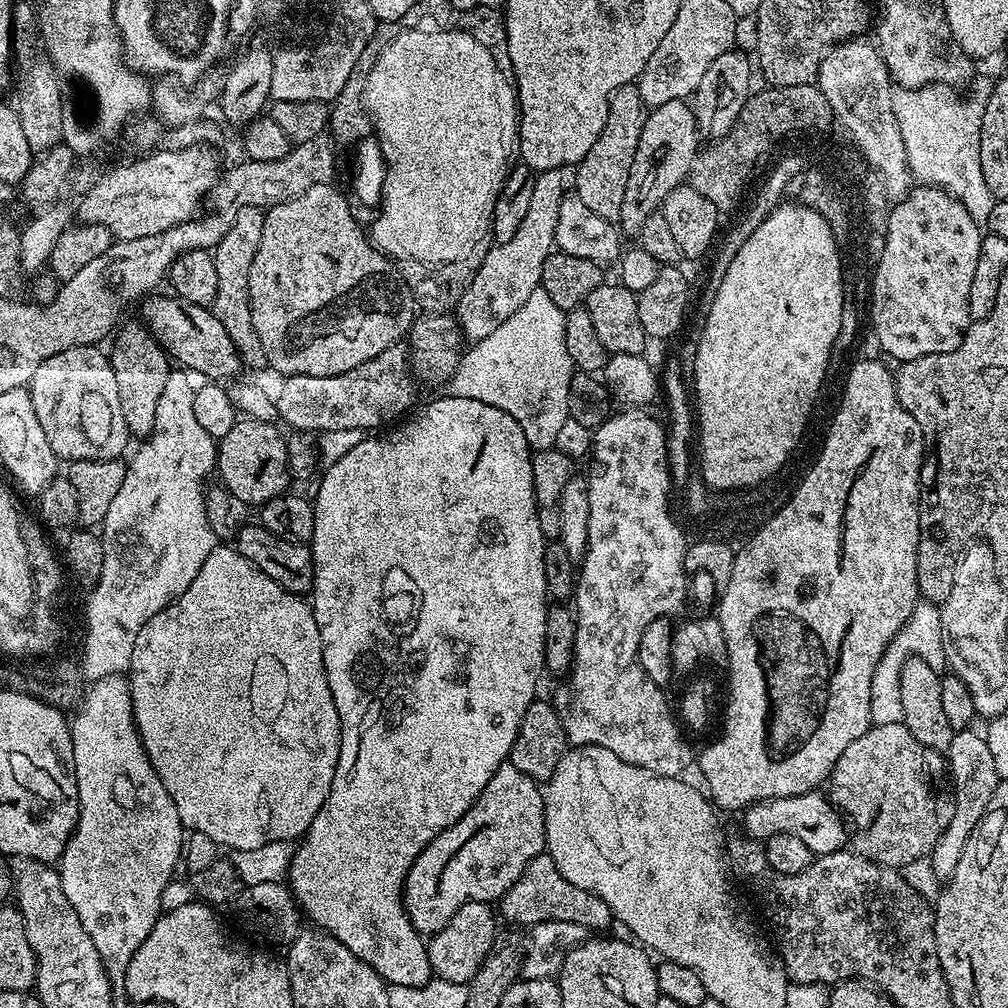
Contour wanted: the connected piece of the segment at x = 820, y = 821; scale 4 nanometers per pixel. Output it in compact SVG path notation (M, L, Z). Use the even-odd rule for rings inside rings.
M813 790L790 798L759 800L758 803L743 809L743 831L752 839L761 842L769 840L774 834L794 834L794 838L806 842L806 846L810 846L810 850L816 856L839 852L846 844L846 832L844 836L846 820L838 811L837 805L827 795L824 797L819 796L820 794L819 791Z

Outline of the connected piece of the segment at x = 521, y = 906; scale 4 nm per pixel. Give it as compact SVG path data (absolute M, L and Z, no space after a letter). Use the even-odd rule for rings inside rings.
M547 854L535 856L528 864L528 869L524 871L506 890L506 894L498 901L498 912L512 924L524 924L531 926L542 922L574 922L584 926L589 930L595 928L608 928L614 924L612 911L598 894L590 894L590 890L578 890L562 874L558 874L558 866ZM504 915L504 916L503 916Z

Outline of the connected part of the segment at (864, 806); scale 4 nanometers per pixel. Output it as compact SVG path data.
M902 722L872 724L862 738L854 738L854 742L842 750L842 758L838 758L834 766L830 777L831 795L850 817L851 827L852 824L856 827L856 833L850 836L851 847L875 864L904 870L907 864L929 855L929 845L934 840L932 796L920 777L924 768L920 755L919 742Z

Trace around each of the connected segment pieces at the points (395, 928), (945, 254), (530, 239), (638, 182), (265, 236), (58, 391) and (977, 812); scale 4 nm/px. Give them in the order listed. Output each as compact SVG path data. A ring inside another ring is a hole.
M447 394L441 396L441 400L430 401L413 420L405 419L403 421L405 424L401 428L393 427L391 429L393 432L389 436L380 436L384 434L369 435L366 440L360 441L358 446L355 446L348 454L343 455L333 464L327 465L326 471L328 473L324 477L322 477L323 475L319 477L319 480L321 479L320 485L316 488L316 496L314 495L312 506L314 510L314 534L310 541L310 547L312 550L312 565L314 566L314 582L310 593L310 603L314 614L314 622L318 622L318 630L322 638L322 662L326 670L326 678L330 684L330 694L334 698L334 706L338 710L338 718L340 719L340 757L334 770L332 789L326 798L326 802L322 802L322 810L318 810L318 814L314 814L314 822L310 822L307 832L296 844L296 853L289 866L286 883L292 895L296 897L299 911L303 915L305 912L312 919L311 923L315 927L329 932L334 938L338 938L338 942L342 942L342 946L346 946L346 950L350 950L350 954L362 958L362 962L366 962L383 980L397 988L402 986L420 988L433 979L425 937L414 930L414 926L404 909L404 879L406 874L410 870L410 866L414 866L418 854L422 854L422 850L426 850L426 846L430 846L430 842L434 842L434 838L438 838L438 834L442 834L442 830L454 826L458 822L458 818L462 818L462 814L466 814L466 810L470 810L470 806L478 798L478 794L482 794L486 782L490 782L494 770L498 770L498 766L508 760L522 718L529 706L532 705L533 700L537 699L536 683L540 680L540 672L545 671L546 614L550 607L546 578L543 577L543 552L546 541L542 530L538 526L534 482L532 481L533 449L528 447L526 434L522 434L522 426L518 426L518 422L514 422L514 418L510 418L510 414L506 414L506 410L498 410L486 402L478 402L474 398L458 398Z
M913 187L904 200L892 207L886 226L885 246L870 277L872 332L885 357L893 356L896 362L903 362L926 354L949 352L962 342L970 323L970 282L974 279L978 263L981 235L981 225L974 222L970 210L941 188Z
M555 168L535 177L530 210L517 234L510 242L502 242L489 250L482 266L478 266L474 278L466 286L454 307L454 316L465 341L475 342L494 334L494 330L498 330L498 326L502 326L502 322L506 322L506 318L510 318L510 314L514 314L514 310L540 287L542 266L556 248L558 206L562 206L562 198L566 195L564 176L561 169Z
M688 100L666 102L666 106L648 112L642 126L642 138L638 138L638 150L634 150L634 162L630 162L626 198L622 198L618 227L625 237L635 237L640 233L646 218L661 211L666 194L689 179L701 144L702 137L696 131L696 119Z
M335 183L322 186L310 186L306 194L298 194L298 198L282 202L278 206L267 209L264 213L264 225L262 226L262 242L258 242L258 254L254 254L254 263L250 265L250 310L254 330L258 334L258 342L262 342L262 350L266 350L268 368L271 371L280 372L285 376L333 376L342 374L346 370L354 370L354 366L362 366L362 362L370 362L382 350L386 350L392 344L401 343L407 337L414 321L417 319L417 301L412 295L411 289L404 284L399 274L397 265L389 260L371 239L360 229L358 221L352 217L352 208L348 200L336 189Z
M96 346L62 350L62 354L46 358L46 362L34 370L34 378L27 386L34 414L38 416L38 422L42 422L42 430L46 433L46 442L50 442L50 450L54 450L61 461L118 460L125 455L124 447L130 441L126 420L122 418L122 402L118 402L118 378L114 378L111 359L105 353L103 356L100 350Z
M971 728L953 733L946 753L952 780L954 808L946 830L941 838L939 835L938 843L933 845L930 852L932 872L940 879L940 882L947 882L954 874L954 866L958 866L958 858L962 858L962 850L965 849L970 834L981 821L982 814L985 813L986 806L989 805L990 797L994 794L1000 781L987 739L981 733L978 735L975 732L976 730Z

